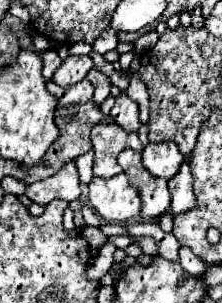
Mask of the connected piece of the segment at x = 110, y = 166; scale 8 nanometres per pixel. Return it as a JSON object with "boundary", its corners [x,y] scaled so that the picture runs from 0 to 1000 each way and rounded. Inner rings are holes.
{"boundary":[[[437,409],[410,429],[410,475],[428,502],[419,574],[446,587],[500,587],[545,574],[545,548],[527,541],[536,502],[563,488],[599,488],[617,502],[644,495],[644,475],[617,436],[545,429],[527,409]]]}

